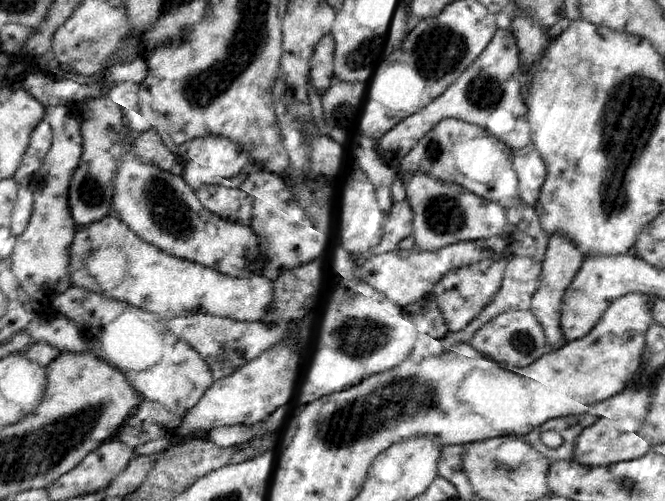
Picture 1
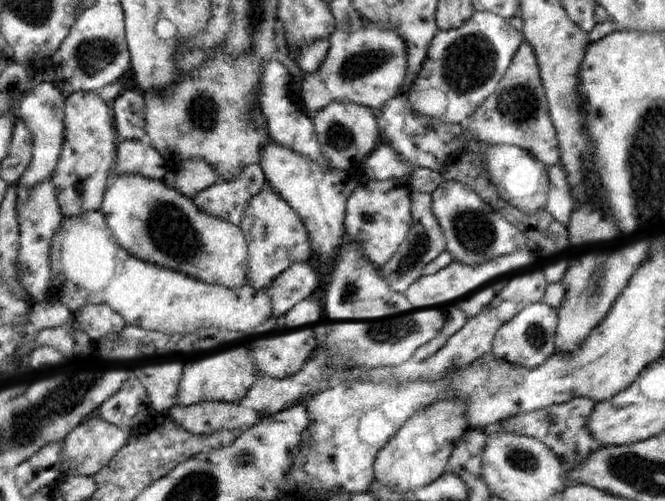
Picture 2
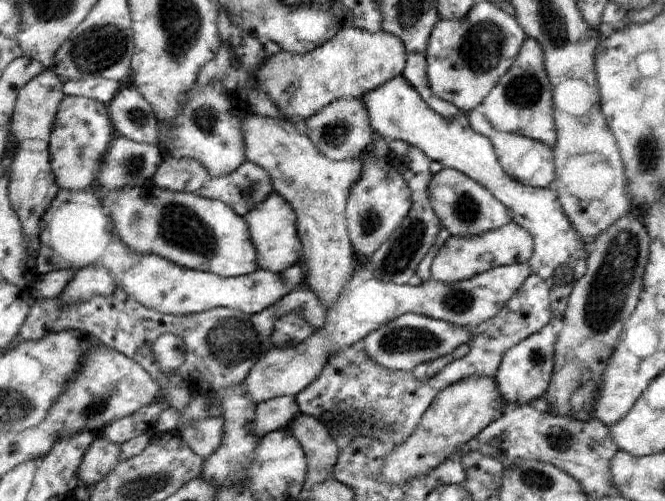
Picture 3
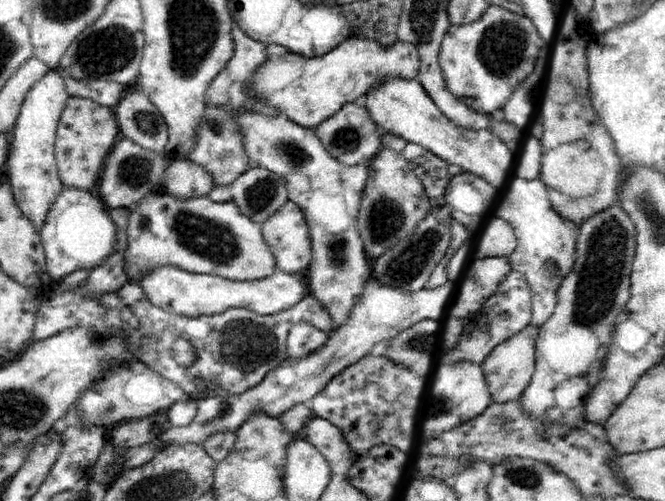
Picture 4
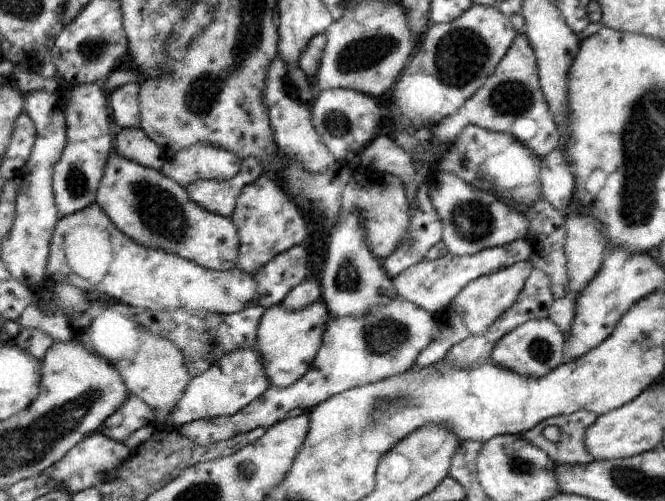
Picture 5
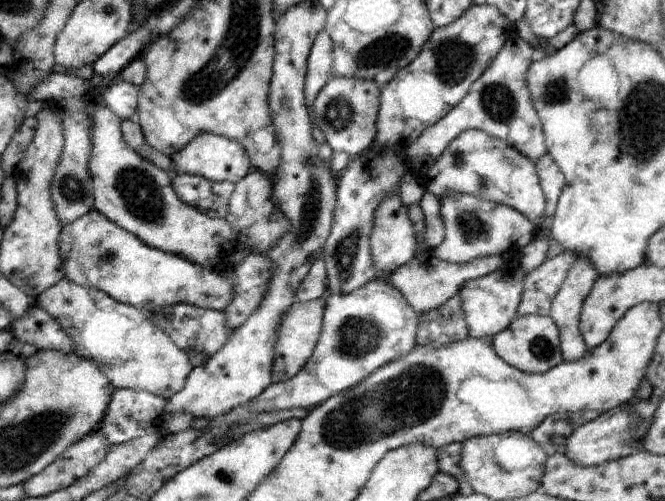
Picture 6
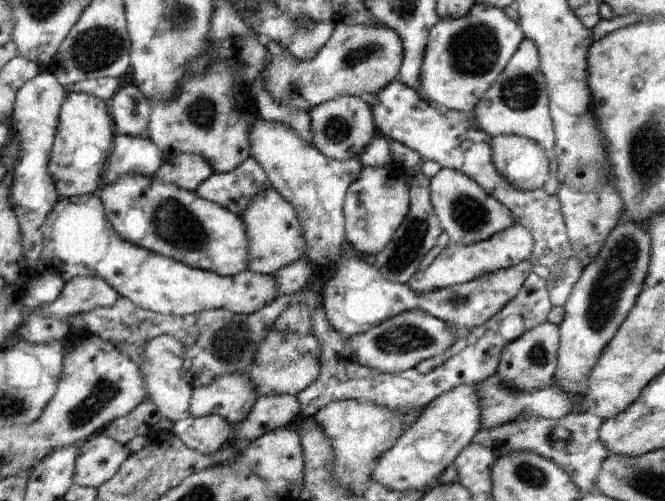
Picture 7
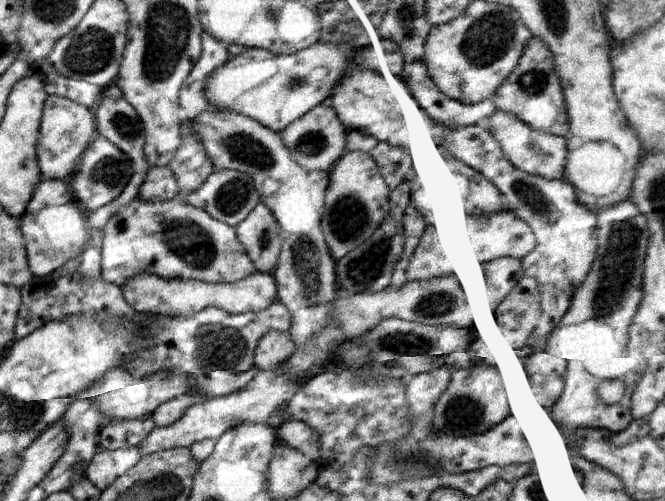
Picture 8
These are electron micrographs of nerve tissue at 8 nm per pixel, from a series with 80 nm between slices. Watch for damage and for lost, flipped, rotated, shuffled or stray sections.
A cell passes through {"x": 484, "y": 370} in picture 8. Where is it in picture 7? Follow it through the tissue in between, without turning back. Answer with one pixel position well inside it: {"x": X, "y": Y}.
{"x": 451, "y": 422}

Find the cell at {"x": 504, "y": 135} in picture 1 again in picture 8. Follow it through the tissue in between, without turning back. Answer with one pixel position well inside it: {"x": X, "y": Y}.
{"x": 533, "y": 93}

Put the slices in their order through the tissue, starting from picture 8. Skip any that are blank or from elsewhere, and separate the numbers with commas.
8, 4, 3, 7, 2, 5, 1, 6

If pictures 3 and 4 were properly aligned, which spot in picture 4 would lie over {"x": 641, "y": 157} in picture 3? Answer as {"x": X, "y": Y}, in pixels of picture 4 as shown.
{"x": 627, "y": 152}

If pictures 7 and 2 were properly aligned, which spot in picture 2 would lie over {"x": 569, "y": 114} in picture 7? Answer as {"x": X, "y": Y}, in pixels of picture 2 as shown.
{"x": 571, "y": 122}

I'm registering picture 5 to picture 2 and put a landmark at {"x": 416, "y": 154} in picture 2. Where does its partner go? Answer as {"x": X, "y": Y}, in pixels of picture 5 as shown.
{"x": 413, "y": 143}

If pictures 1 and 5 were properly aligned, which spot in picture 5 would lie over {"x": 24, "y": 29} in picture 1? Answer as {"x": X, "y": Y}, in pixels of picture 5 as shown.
{"x": 27, "y": 33}

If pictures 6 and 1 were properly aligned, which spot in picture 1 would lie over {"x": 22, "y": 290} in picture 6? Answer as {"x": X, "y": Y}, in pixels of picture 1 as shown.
{"x": 36, "y": 296}

